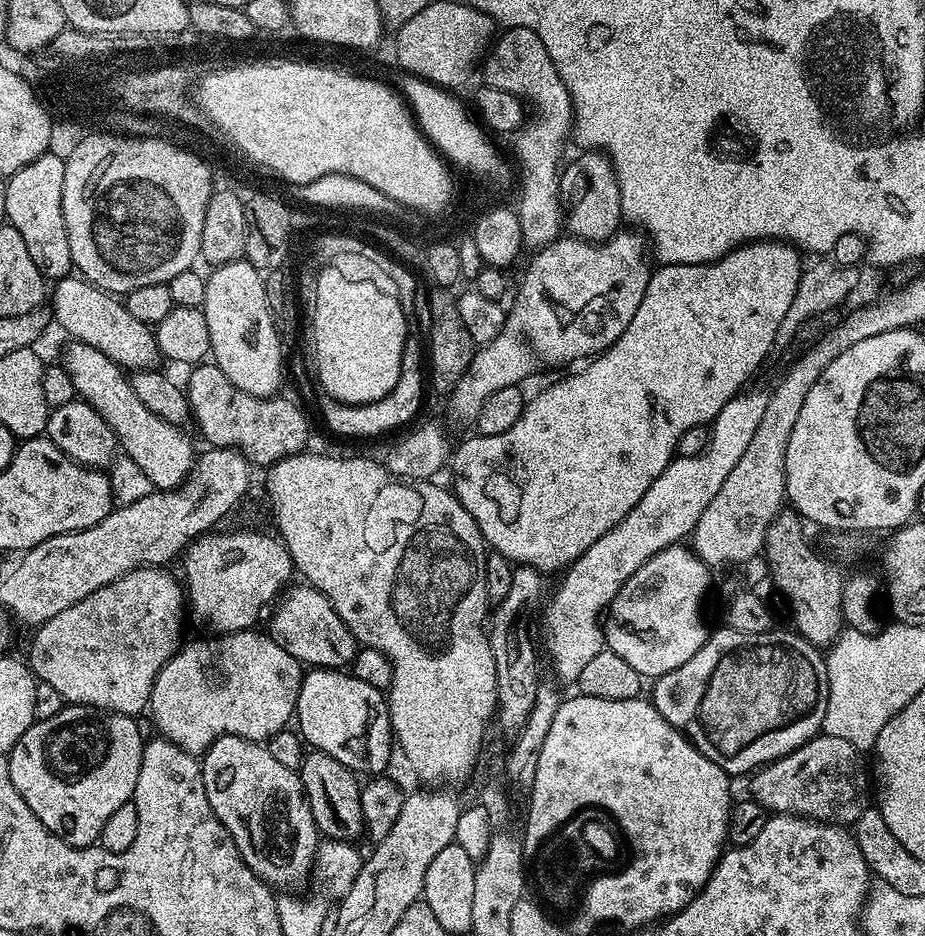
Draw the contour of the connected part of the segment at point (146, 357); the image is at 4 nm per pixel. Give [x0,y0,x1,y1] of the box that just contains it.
[50,274,161,370]

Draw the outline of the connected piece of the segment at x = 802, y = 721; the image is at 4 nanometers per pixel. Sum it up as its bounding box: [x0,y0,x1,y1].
[650,626,828,774]

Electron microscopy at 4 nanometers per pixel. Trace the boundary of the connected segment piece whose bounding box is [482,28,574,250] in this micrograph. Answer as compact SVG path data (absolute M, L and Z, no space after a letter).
M529 28L501 31L482 60L483 70L483 83L487 87L506 90L506 94L521 97L530 105L530 115L514 136L518 184L520 180L518 215L525 245L539 250L561 239L566 224L566 213L560 199L560 174L565 159L564 143L570 140L574 128L572 99L562 78L558 78L558 70L554 70L554 62L550 62L550 54L546 54L546 46L542 46L542 38Z

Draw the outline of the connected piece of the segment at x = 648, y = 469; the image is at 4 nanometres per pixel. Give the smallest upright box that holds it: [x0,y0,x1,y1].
[450,240,802,574]

